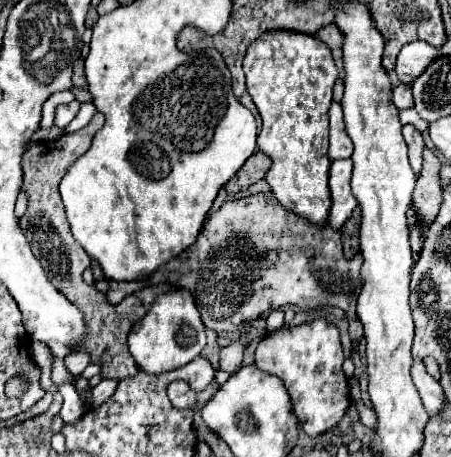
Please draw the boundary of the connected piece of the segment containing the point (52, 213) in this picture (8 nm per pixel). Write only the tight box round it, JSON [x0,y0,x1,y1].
[19,113,145,381]

